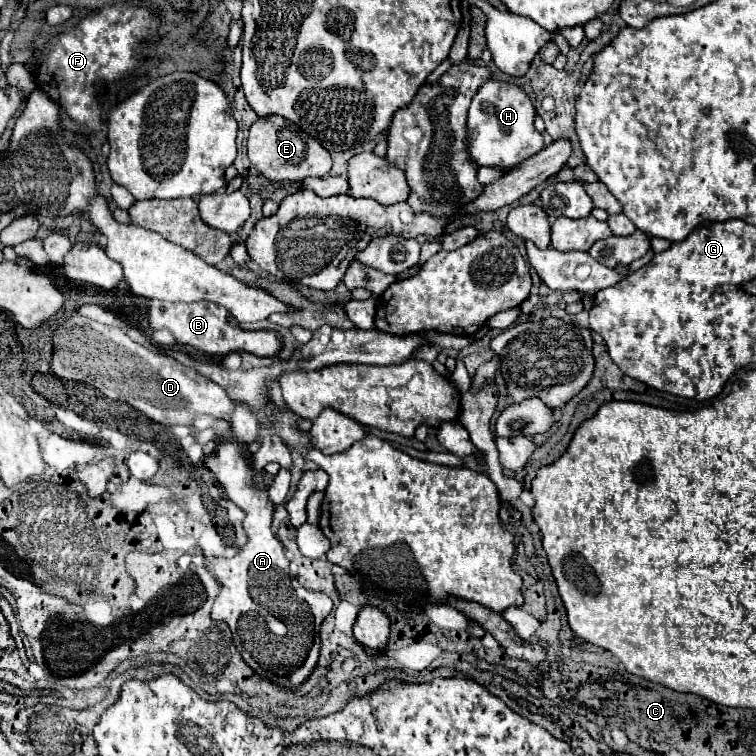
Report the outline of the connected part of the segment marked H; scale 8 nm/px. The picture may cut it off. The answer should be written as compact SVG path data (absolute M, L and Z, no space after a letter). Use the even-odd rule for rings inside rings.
M508 81L484 83L478 95L474 95L468 115L468 143L470 157L486 167L506 167L512 169L522 161L530 159L544 147L542 135L534 129L536 107L532 99Z

